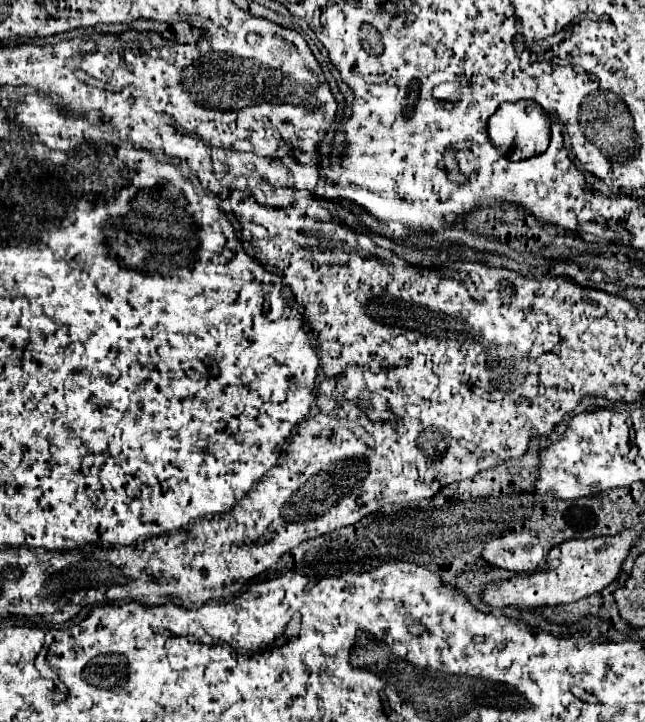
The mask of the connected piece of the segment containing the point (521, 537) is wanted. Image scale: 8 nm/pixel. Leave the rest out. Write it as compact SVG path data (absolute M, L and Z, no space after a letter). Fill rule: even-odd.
M509 533L489 541L483 559L513 573L533 573L545 561L545 549L535 533Z

